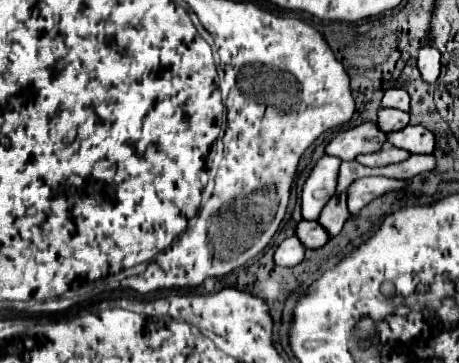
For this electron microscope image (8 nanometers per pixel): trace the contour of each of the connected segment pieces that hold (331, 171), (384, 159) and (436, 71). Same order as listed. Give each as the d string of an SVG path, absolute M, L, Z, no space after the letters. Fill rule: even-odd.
M322 156L314 166L310 178L302 188L302 218L318 220L320 210L326 206L328 198L336 194L336 176L340 172L340 158Z
M390 142L386 146L382 146L380 152L374 152L374 154L364 154L364 156L358 156L356 160L364 166L372 166L372 168L380 168L380 166L390 166L390 164L400 164L404 160L408 160L410 154L406 150L400 150L396 146L392 146Z
M422 48L418 54L418 70L428 84L436 84L440 76L440 52L436 48Z

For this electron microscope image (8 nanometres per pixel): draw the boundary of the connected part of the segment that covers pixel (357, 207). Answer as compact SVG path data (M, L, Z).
M360 178L348 188L348 210L350 214L358 214L364 206L368 206L372 200L402 190L406 182L390 180L390 178Z

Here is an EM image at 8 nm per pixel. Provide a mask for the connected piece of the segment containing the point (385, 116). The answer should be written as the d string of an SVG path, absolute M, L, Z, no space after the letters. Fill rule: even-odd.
M380 108L380 112L378 112L378 126L386 134L388 132L396 132L396 130L408 126L408 122L410 122L410 116L406 112L400 112L400 110Z

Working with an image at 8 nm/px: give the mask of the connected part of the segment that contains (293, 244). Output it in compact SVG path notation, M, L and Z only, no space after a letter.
M296 236L286 238L274 252L274 262L278 266L296 266L306 258L306 248L302 242L298 242Z

